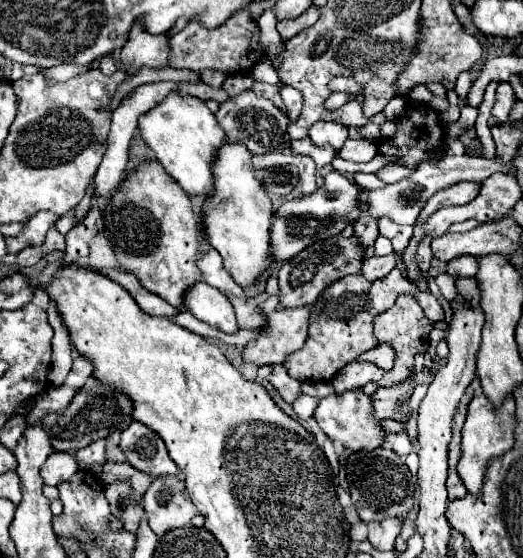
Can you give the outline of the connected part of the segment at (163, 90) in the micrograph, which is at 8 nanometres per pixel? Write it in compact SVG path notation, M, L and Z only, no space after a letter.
M162 81L162 83L150 83L150 85L140 85L136 87L134 91L130 91L122 101L120 105L114 109L114 115L112 115L112 129L110 129L110 137L108 137L108 149L104 153L104 159L98 167L98 173L94 177L94 191L92 191L92 197L90 197L90 209L96 209L100 207L100 203L104 201L104 197L108 197L116 187L118 183L122 181L124 177L124 171L126 171L126 163L128 163L128 145L130 145L130 139L138 127L138 119L148 113L150 109L154 109L158 103L162 103L172 91L178 91L180 95L192 95L200 101L208 101L208 99L214 99L218 103L226 101L228 99L228 93L220 87L220 89L212 89L208 83L204 81L198 81L198 83L172 83L172 81Z

